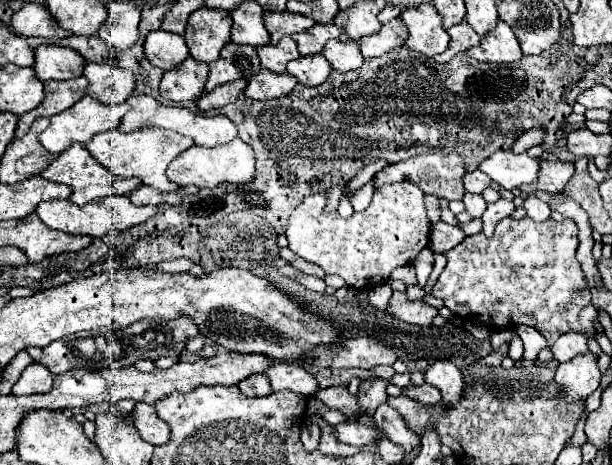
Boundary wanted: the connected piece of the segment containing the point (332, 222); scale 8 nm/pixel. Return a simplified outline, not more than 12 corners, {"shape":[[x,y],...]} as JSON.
{"shape":[[374,190],[366,210],[290,214],[288,248],[350,288],[386,282],[430,242],[424,192]]}

